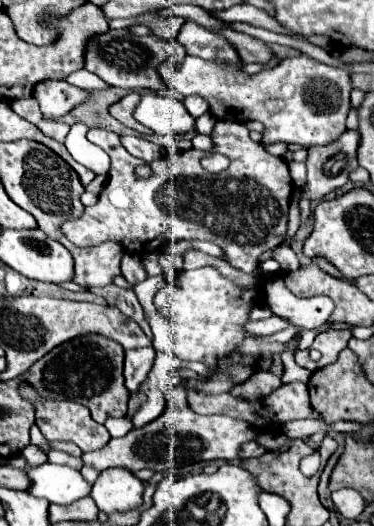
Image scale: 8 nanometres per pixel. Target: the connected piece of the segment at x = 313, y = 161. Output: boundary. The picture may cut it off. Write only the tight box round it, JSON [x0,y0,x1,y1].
[300,130,358,202]

